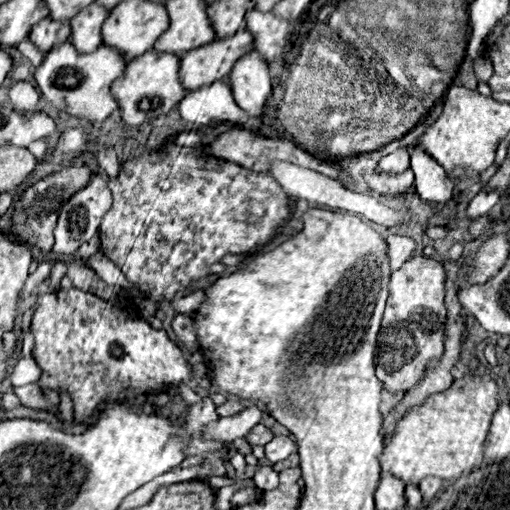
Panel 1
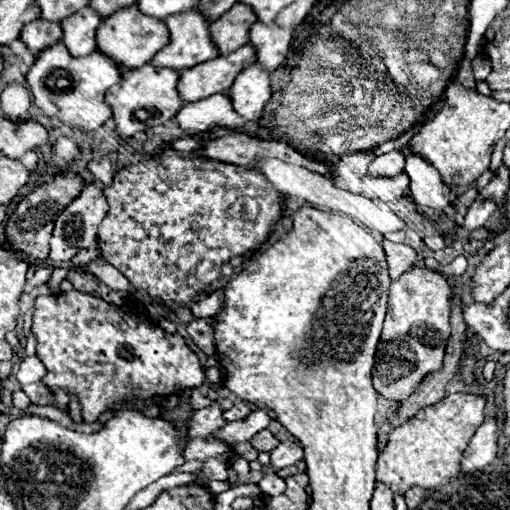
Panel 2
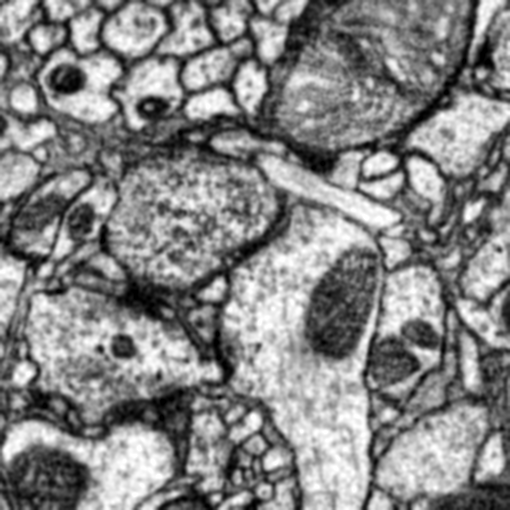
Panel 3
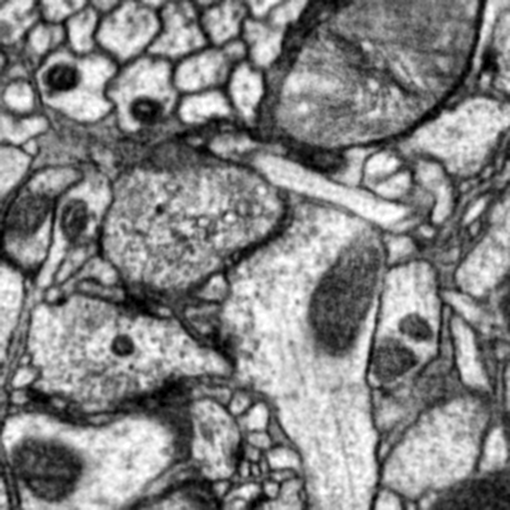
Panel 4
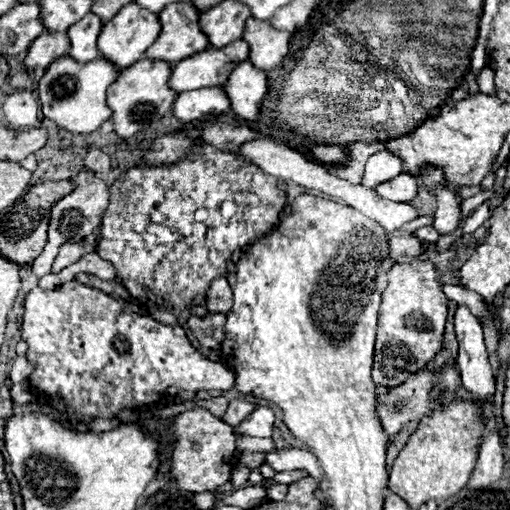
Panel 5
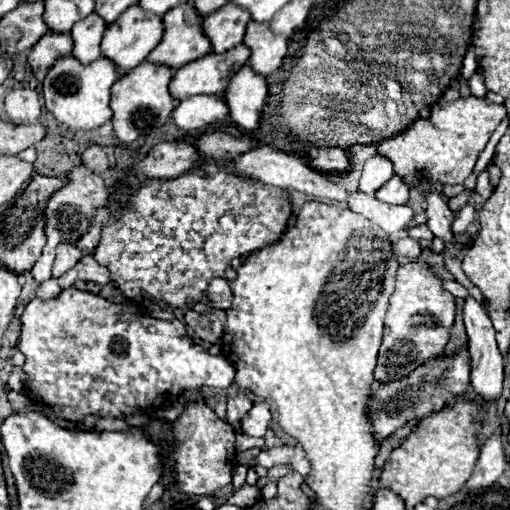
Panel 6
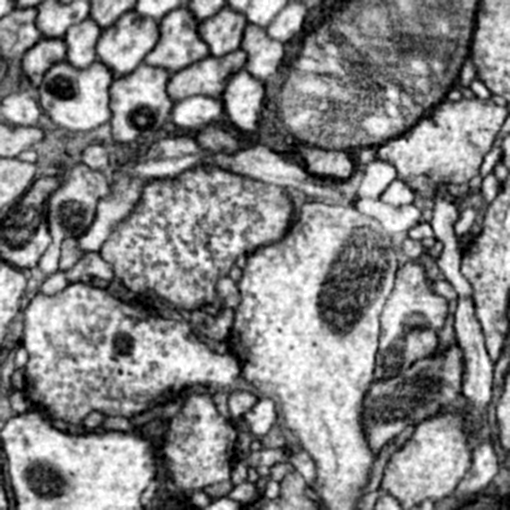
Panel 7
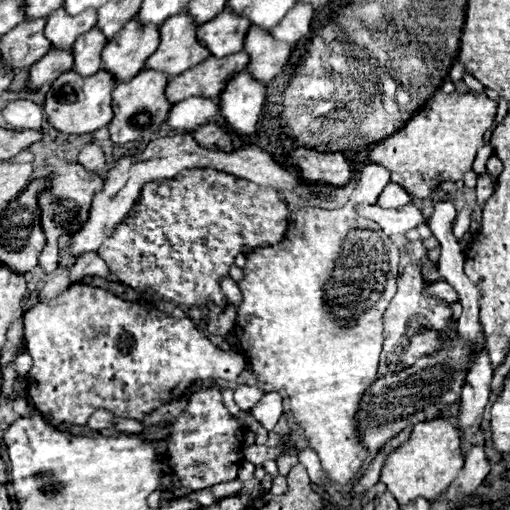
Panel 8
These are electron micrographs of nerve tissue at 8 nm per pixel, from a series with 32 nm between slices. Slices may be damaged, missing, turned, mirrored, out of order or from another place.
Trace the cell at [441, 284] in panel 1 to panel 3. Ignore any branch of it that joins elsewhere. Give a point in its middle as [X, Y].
[410, 337]

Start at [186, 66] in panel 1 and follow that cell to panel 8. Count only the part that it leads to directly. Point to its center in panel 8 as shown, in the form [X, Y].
[209, 80]

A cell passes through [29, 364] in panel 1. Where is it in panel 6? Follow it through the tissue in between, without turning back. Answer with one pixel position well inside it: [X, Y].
[17, 378]

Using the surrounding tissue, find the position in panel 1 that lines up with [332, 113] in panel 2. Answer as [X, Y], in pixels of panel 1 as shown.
[336, 114]

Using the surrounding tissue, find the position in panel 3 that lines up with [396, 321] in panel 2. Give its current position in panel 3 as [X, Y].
[389, 318]

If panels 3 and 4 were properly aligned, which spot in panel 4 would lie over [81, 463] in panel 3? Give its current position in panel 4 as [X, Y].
[81, 448]

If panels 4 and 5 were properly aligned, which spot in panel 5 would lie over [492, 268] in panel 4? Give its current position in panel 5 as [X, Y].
[498, 267]

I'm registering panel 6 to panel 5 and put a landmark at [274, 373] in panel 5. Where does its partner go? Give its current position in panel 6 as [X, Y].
[270, 372]

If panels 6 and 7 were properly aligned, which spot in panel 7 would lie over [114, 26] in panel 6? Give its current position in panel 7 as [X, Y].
[110, 28]

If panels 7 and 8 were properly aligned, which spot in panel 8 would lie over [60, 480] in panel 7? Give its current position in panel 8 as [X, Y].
[64, 481]

